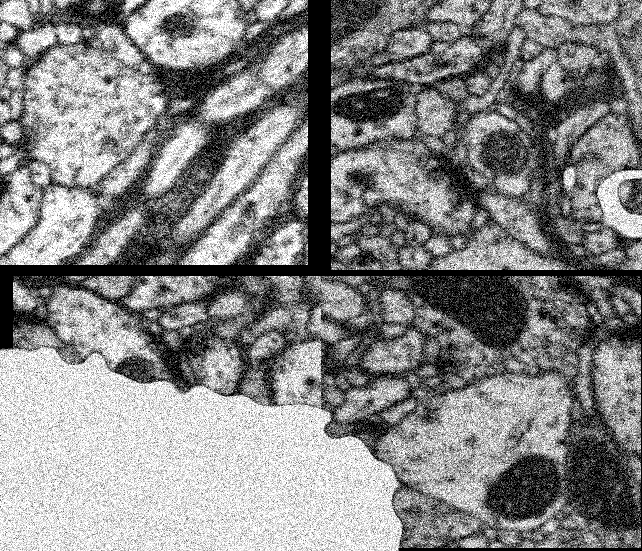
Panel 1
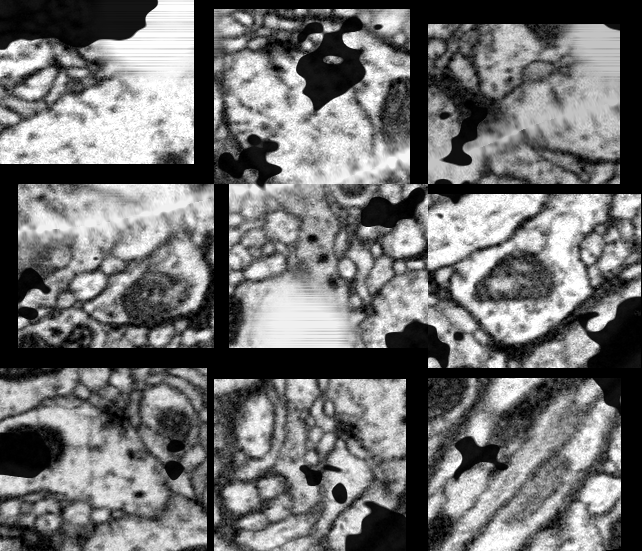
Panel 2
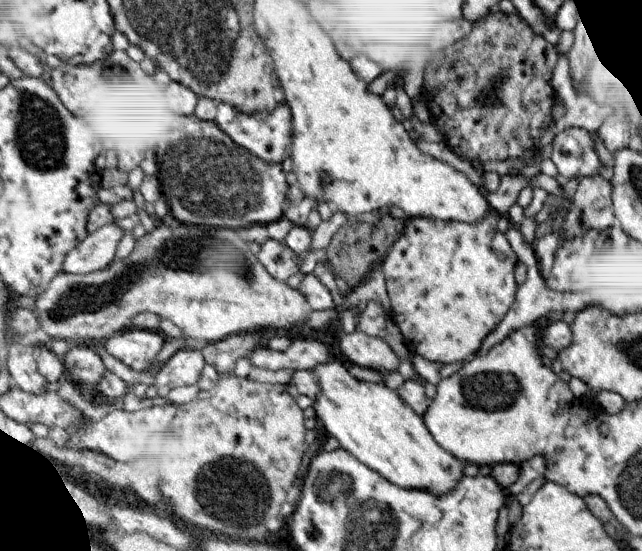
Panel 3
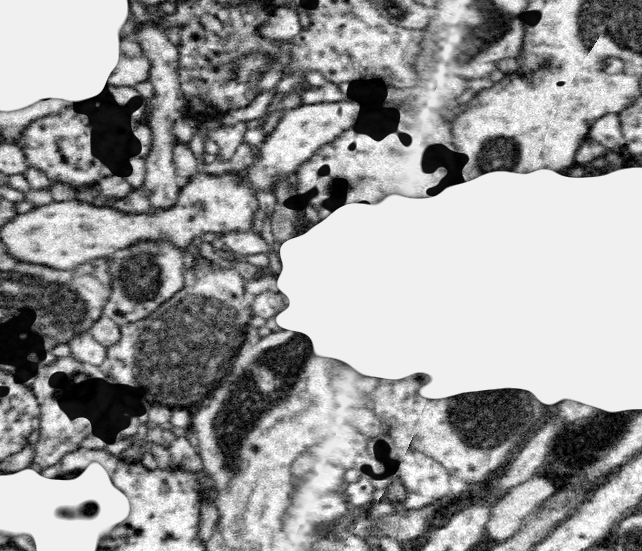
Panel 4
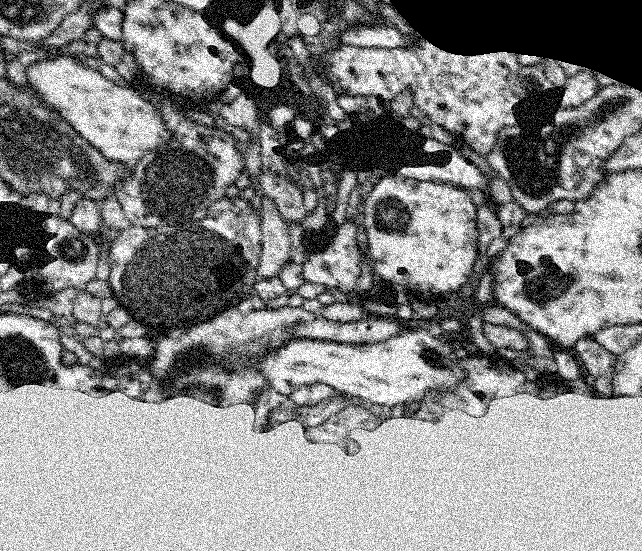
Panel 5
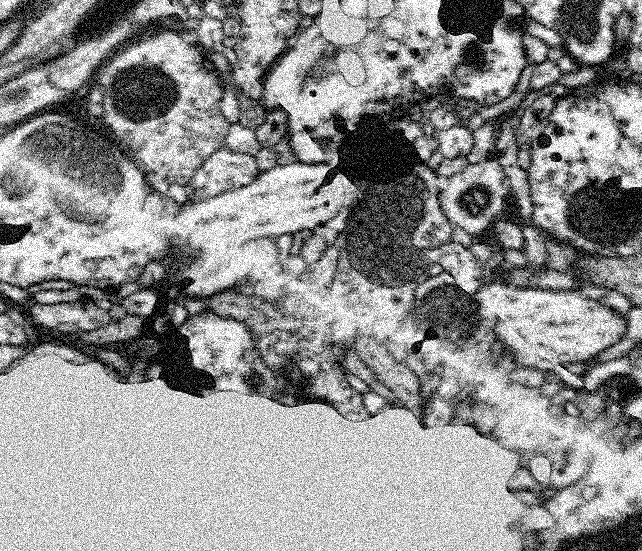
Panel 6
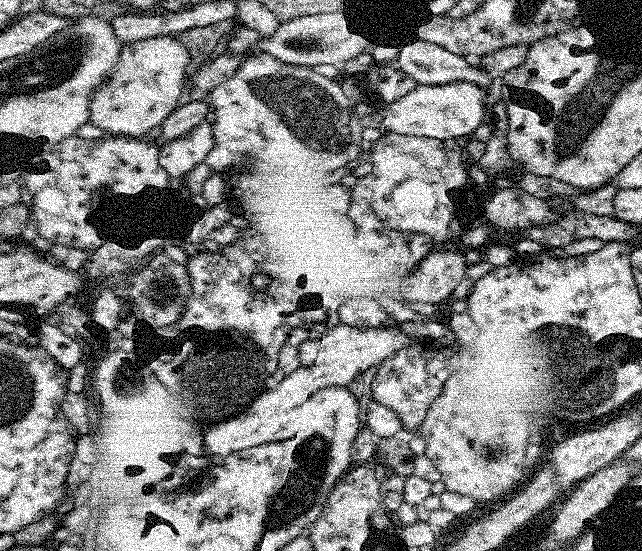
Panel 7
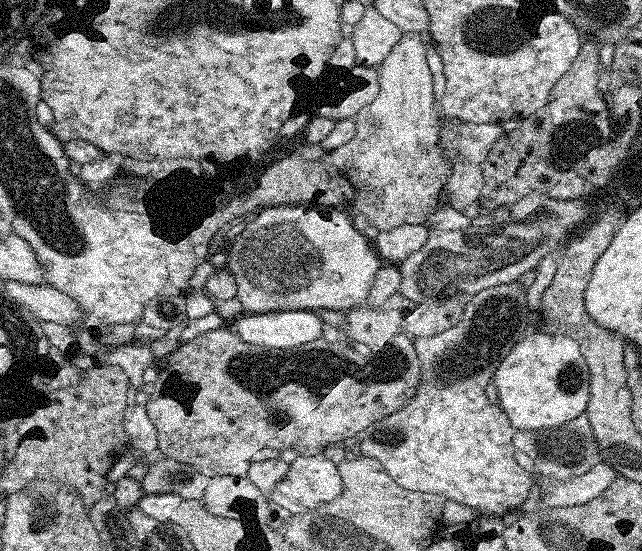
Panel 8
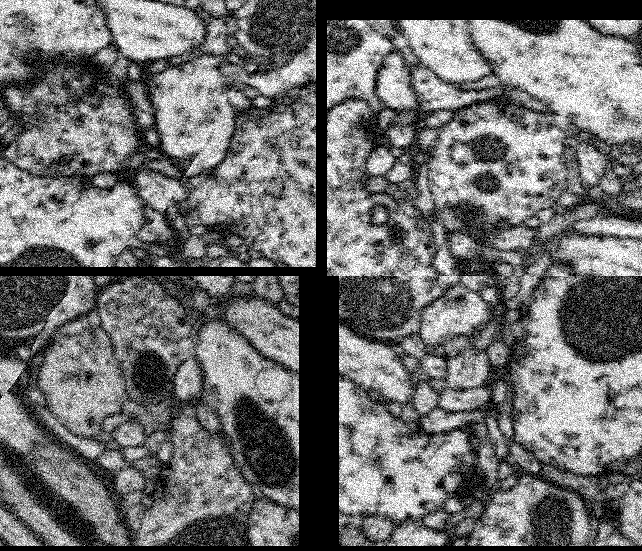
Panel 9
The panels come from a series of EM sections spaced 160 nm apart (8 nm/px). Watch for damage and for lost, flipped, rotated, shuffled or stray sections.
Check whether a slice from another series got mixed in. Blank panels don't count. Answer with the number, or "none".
8

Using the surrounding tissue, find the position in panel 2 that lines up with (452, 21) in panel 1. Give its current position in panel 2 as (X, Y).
(135, 261)

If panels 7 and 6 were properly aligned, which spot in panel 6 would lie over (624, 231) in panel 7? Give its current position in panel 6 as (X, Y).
(9, 305)

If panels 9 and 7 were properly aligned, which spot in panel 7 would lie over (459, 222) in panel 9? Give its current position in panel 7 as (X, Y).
(131, 269)

